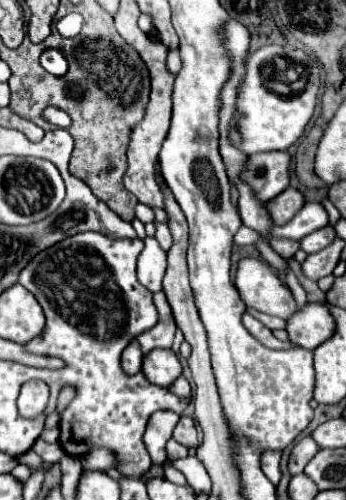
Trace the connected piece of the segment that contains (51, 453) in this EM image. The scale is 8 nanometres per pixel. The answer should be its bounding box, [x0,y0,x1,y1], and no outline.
[32,439,64,461]

